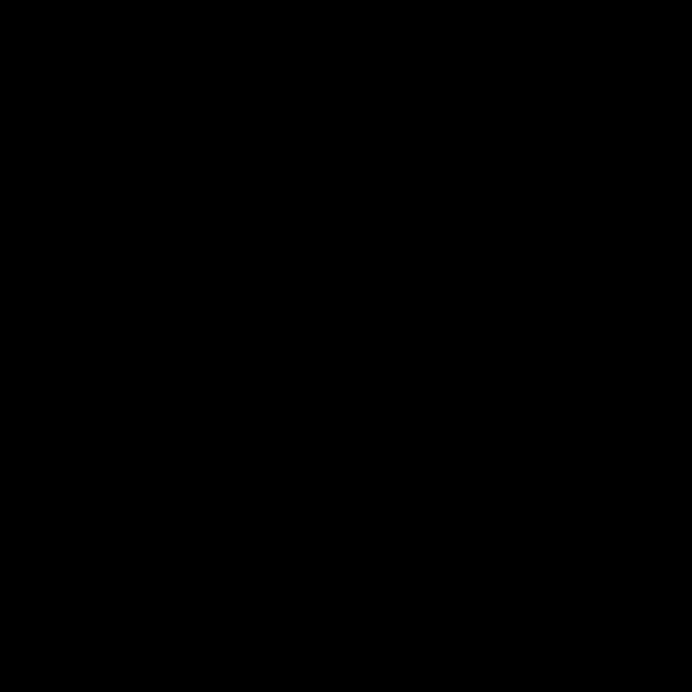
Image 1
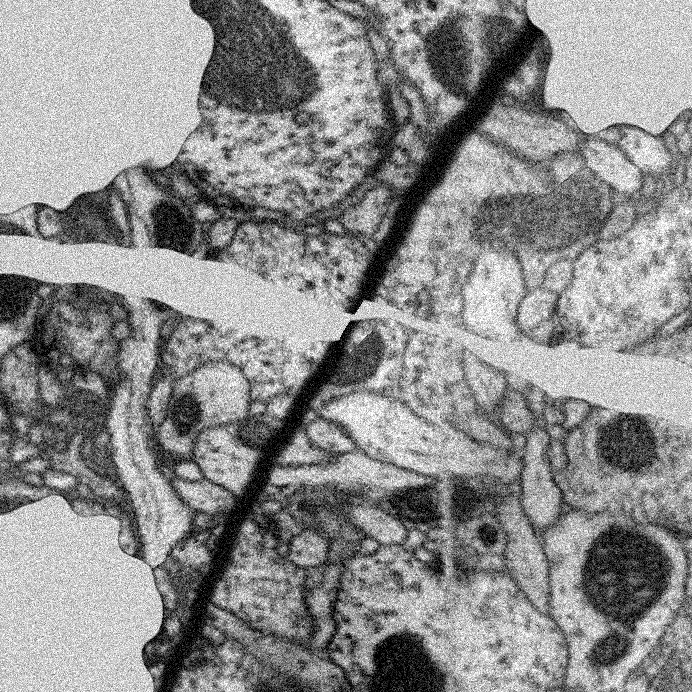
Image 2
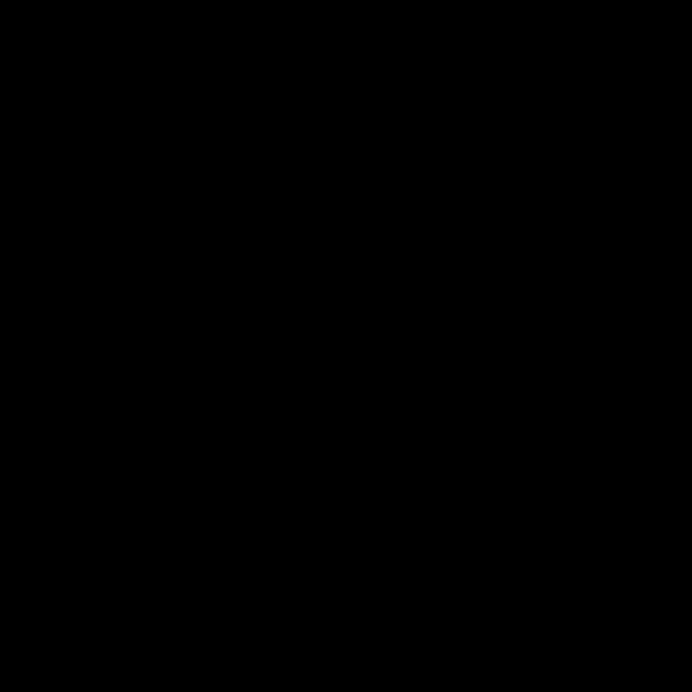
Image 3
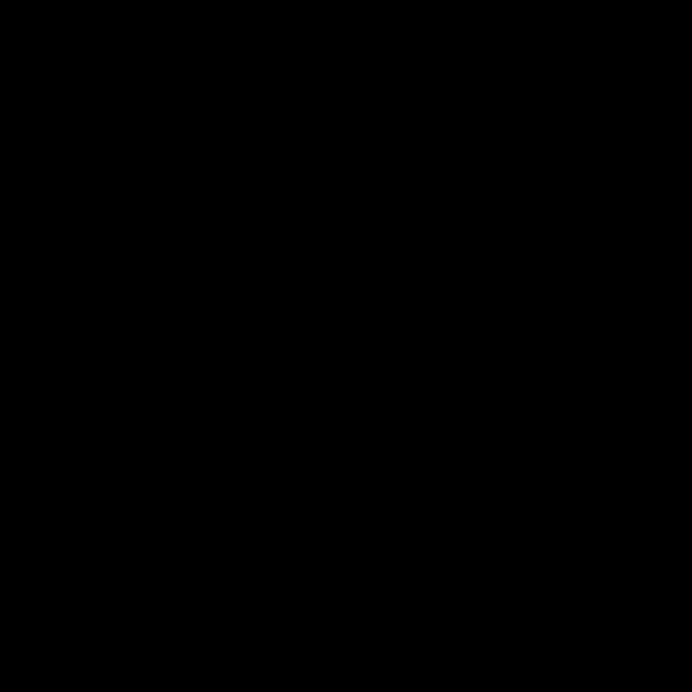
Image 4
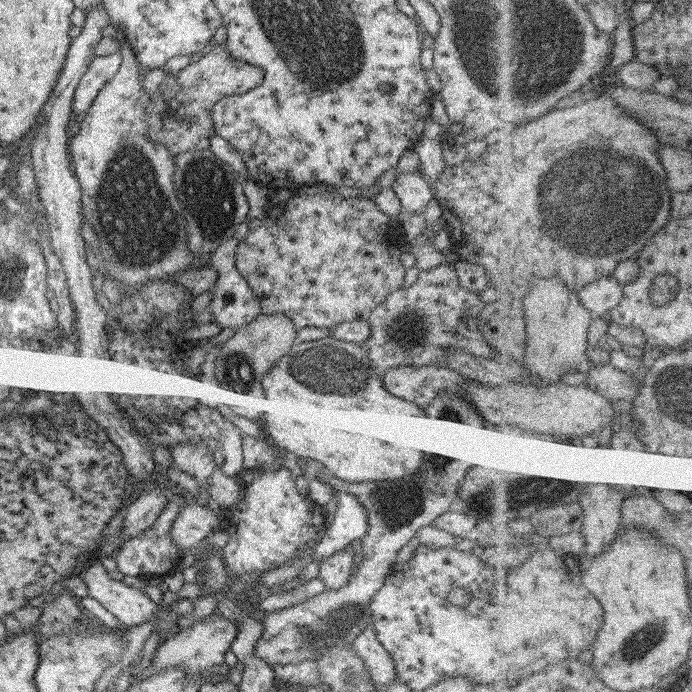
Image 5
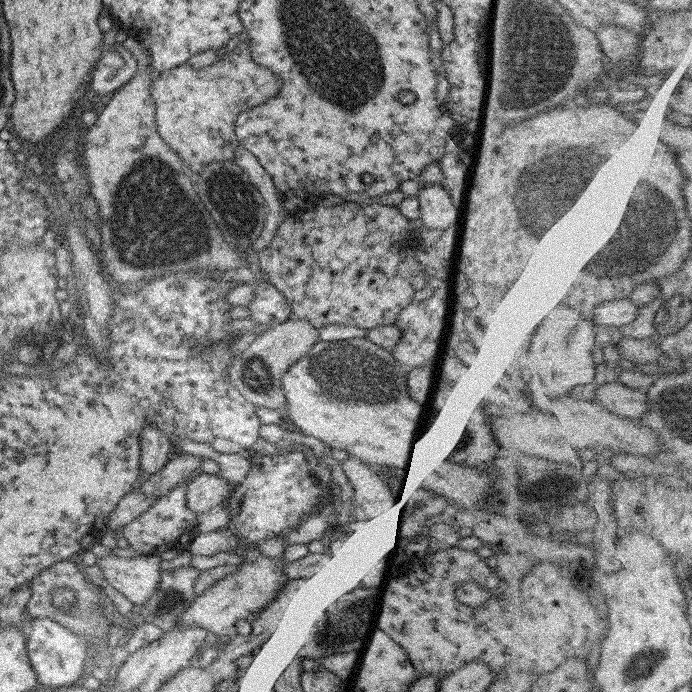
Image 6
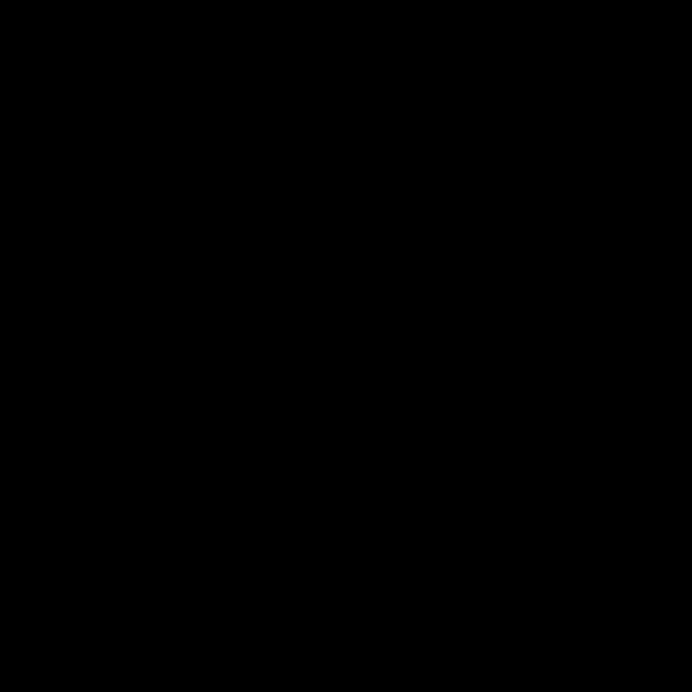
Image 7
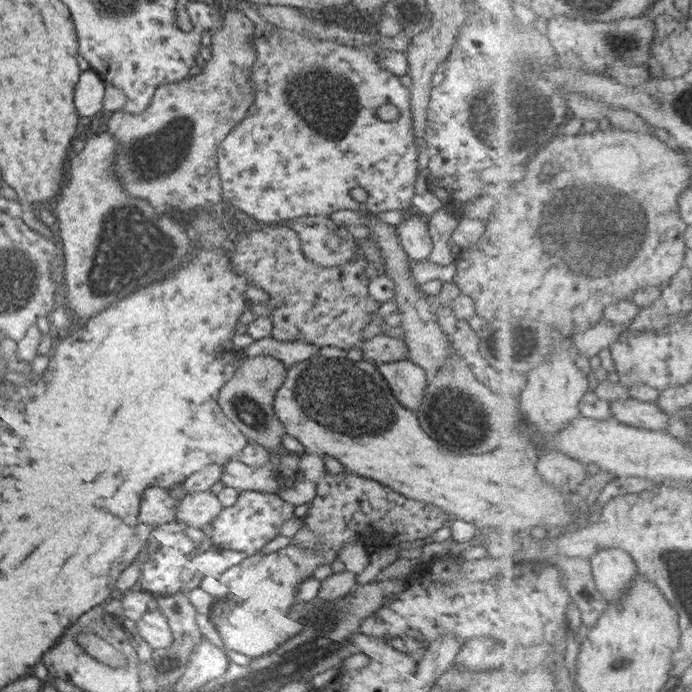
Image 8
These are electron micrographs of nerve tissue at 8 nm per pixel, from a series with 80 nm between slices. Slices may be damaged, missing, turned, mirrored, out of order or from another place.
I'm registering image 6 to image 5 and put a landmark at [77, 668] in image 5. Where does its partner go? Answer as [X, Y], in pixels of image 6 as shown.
[74, 639]

